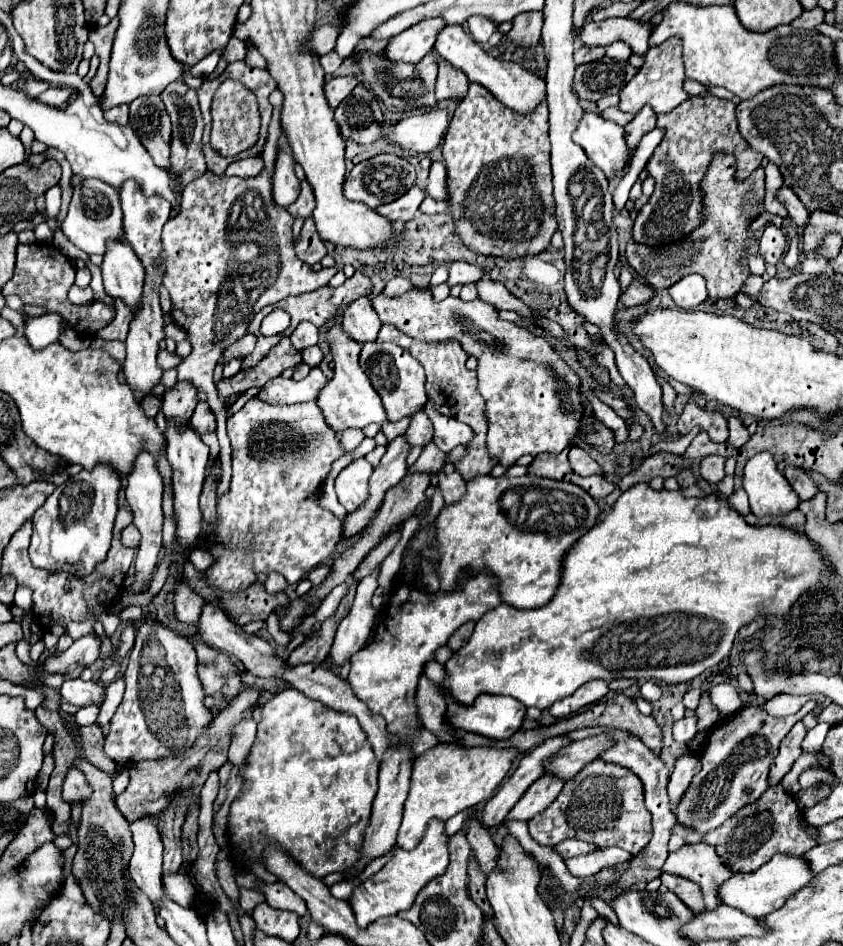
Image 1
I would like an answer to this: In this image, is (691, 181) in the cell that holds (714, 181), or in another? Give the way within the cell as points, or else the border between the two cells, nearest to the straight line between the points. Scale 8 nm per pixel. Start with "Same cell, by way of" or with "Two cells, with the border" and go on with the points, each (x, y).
Two cells, with the border (704, 209), (704, 194), (702, 191), (701, 184), (702, 181), (704, 181), (705, 176), (707, 175), (711, 162), (714, 160), (714, 155), (718, 154)

